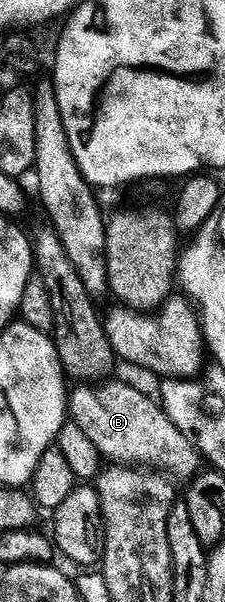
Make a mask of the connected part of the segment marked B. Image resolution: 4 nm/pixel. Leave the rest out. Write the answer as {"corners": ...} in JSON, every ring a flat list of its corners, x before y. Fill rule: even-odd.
{"corners":[[107,383,95,387,76,387,76,392,74,389,69,396,70,419,81,426,81,430,85,430,104,461,115,466,134,466,139,470,156,468,179,480,190,481,200,471,199,462,201,463,201,456,190,438,141,389,134,388,131,384]]}

